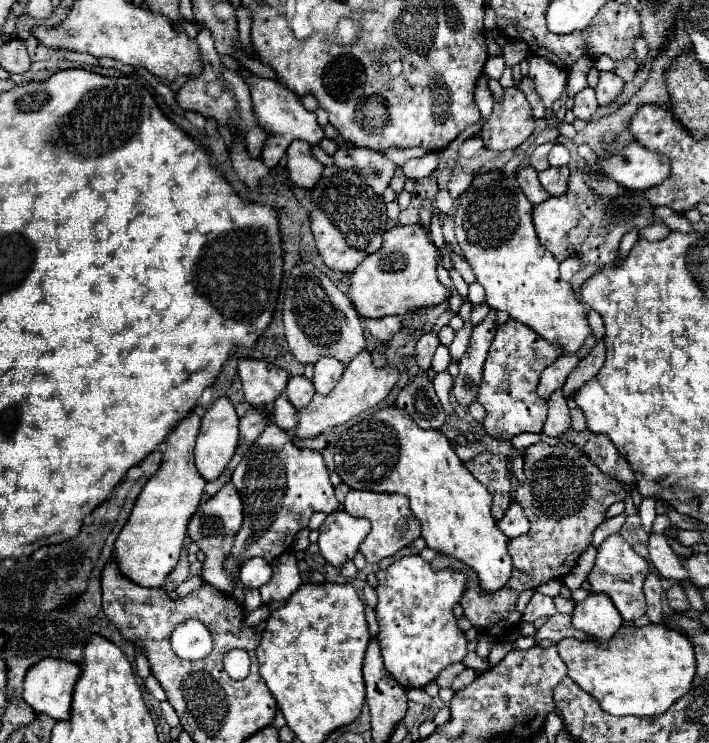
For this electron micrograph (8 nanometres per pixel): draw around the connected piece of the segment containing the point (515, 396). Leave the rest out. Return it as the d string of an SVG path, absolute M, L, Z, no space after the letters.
M505 322L497 326L495 340L489 348L483 380L479 384L477 402L485 408L483 428L493 438L511 440L521 432L541 432L547 418L547 400L537 394L541 372L561 356L561 346L541 338L521 322Z

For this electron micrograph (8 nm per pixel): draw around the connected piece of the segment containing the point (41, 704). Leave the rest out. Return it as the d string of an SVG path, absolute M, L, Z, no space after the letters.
M45 658L39 664L35 664L33 668L29 668L29 672L25 676L25 684L23 684L23 698L37 714L45 714L53 720L69 720L73 690L75 690L79 676L81 676L79 664Z

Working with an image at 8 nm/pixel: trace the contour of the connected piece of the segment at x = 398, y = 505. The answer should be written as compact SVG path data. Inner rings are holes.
M351 490L343 502L343 508L351 516L367 518L373 524L371 534L361 544L361 554L371 564L381 562L383 558L397 554L401 548L409 546L413 540L419 538L419 530L421 530L419 520L413 516L413 512L409 508L409 500L401 494L375 494L375 492L367 492L367 490L363 490L363 492Z

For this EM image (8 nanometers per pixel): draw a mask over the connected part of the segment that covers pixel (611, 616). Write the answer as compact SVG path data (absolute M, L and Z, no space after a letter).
M591 592L575 606L573 612L573 626L597 640L609 640L621 628L621 624L621 614L617 608L613 608L613 602L605 594Z

